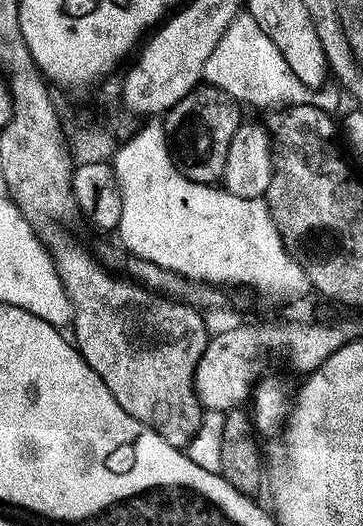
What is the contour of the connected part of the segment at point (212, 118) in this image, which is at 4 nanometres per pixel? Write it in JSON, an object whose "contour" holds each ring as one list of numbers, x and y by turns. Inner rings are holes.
{"contour":[[199,84,163,115,162,125,172,158,176,167,190,180,216,184,223,179,230,142,242,123,239,109,236,99,225,90]]}

